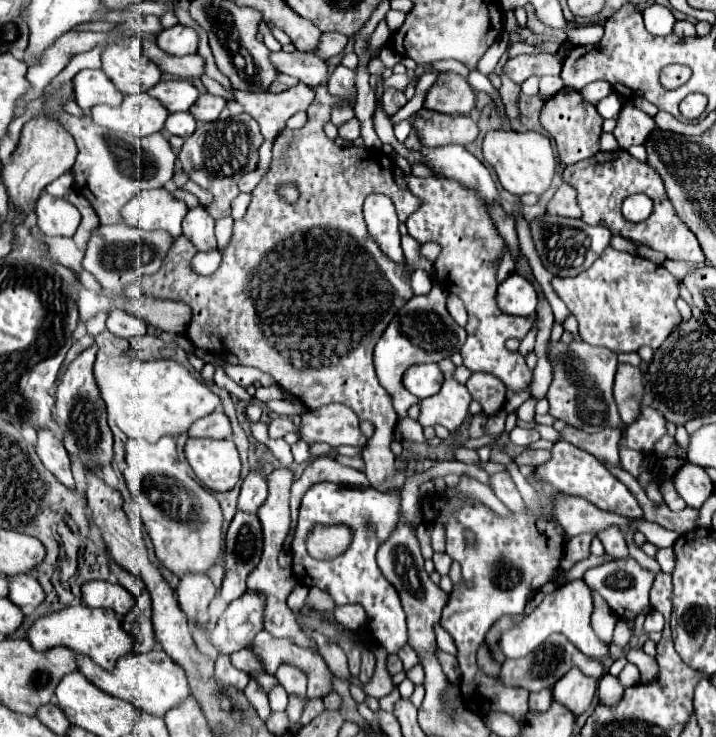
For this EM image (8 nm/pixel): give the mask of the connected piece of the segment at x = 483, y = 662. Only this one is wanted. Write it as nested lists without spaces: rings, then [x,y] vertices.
[[[482,645],[482,647],[478,649],[478,667],[480,667],[480,671],[482,671],[484,675],[488,675],[488,677],[494,677],[494,675],[500,673],[500,665],[494,663],[494,659],[490,657],[486,645]]]

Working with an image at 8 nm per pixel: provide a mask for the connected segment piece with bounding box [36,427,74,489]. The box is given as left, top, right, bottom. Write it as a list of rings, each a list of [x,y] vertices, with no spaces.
[[[38,429],[38,441],[36,441],[36,453],[44,467],[66,487],[74,489],[74,479],[70,471],[70,459],[60,439],[56,439],[54,431],[50,429]]]

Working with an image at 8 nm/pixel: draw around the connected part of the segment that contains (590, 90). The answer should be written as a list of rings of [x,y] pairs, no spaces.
[[[594,81],[590,85],[586,85],[580,95],[584,97],[584,101],[590,101],[592,105],[596,105],[600,99],[604,99],[608,93],[612,93],[612,85],[610,83],[604,83],[604,81]]]

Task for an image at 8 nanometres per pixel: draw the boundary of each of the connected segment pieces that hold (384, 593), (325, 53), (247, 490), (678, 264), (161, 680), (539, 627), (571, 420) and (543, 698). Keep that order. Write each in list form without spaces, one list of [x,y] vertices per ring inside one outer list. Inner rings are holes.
[[[316,483],[312,485],[300,503],[300,517],[296,535],[292,541],[292,571],[300,583],[316,585],[326,591],[336,605],[352,605],[360,603],[368,615],[366,625],[374,629],[374,641],[386,645],[390,655],[396,655],[408,643],[406,615],[400,605],[400,597],[396,589],[384,581],[382,571],[376,565],[378,547],[392,535],[398,525],[400,515],[400,493],[380,493],[376,489],[360,489],[360,487],[340,487],[334,483]],[[314,525],[346,525],[352,531],[352,541],[348,549],[332,559],[314,559],[306,549],[306,535],[314,529]]]
[[[322,33],[316,55],[320,59],[328,59],[328,57],[332,57],[336,53],[342,53],[346,41],[348,41],[348,37],[346,35],[340,35],[340,33]]]
[[[250,471],[248,477],[242,483],[242,489],[240,489],[238,511],[256,515],[256,511],[266,501],[266,497],[268,497],[268,485],[266,485],[262,473],[260,471]]]
[[[666,260],[663,263],[663,266],[676,278],[676,279],[684,279],[689,271],[693,268],[690,263],[686,263],[684,261],[672,261]]]
[[[156,641],[154,649],[150,653],[126,653],[122,655],[114,669],[102,669],[100,665],[96,665],[90,657],[86,655],[76,655],[76,667],[78,671],[90,681],[94,683],[98,689],[106,691],[112,697],[124,699],[128,703],[132,703],[136,709],[152,713],[156,717],[164,717],[166,709],[178,705],[180,701],[186,699],[186,695],[190,693],[188,689],[188,681],[186,681],[186,673],[180,665],[176,665],[166,653],[164,653],[161,644]]]
[[[574,579],[554,593],[546,595],[544,601],[536,607],[534,613],[526,615],[520,623],[516,623],[512,629],[504,631],[500,637],[500,649],[508,659],[520,659],[526,657],[530,651],[534,651],[540,643],[548,639],[552,633],[562,633],[564,637],[570,639],[572,645],[576,645],[584,655],[592,659],[602,659],[608,655],[608,643],[604,643],[592,629],[592,611],[594,611],[594,599],[592,591],[586,587],[582,579]]]
[[[580,341],[570,345],[550,343],[550,355],[554,357],[554,379],[548,389],[552,417],[562,419],[564,423],[586,433],[598,433],[606,427],[626,427],[618,417],[612,397],[612,383],[618,367],[614,351]]]
[[[542,689],[542,691],[538,691],[538,693],[530,693],[528,703],[530,703],[530,709],[532,709],[532,711],[544,713],[544,711],[550,709],[550,705],[552,705],[552,691],[550,691],[550,689]]]

